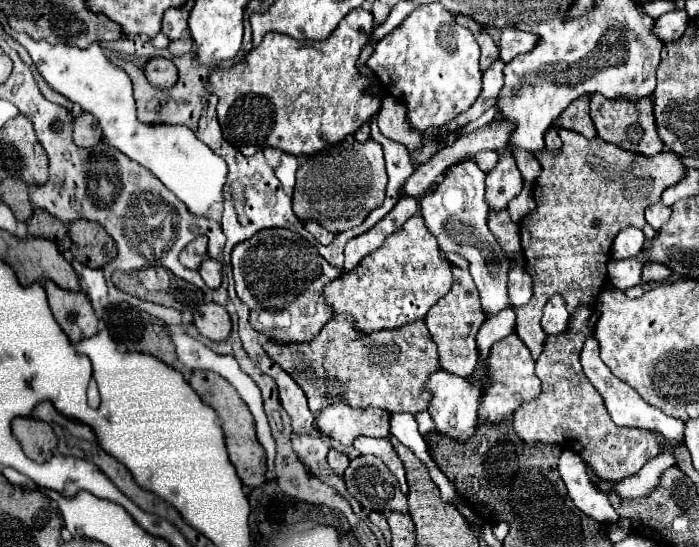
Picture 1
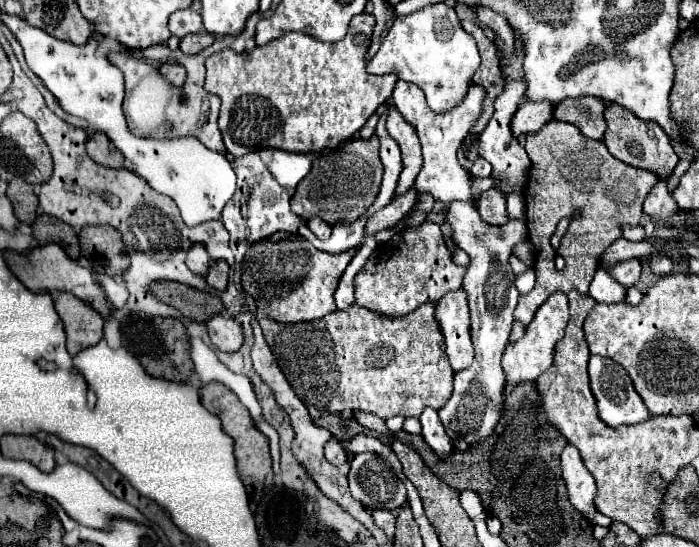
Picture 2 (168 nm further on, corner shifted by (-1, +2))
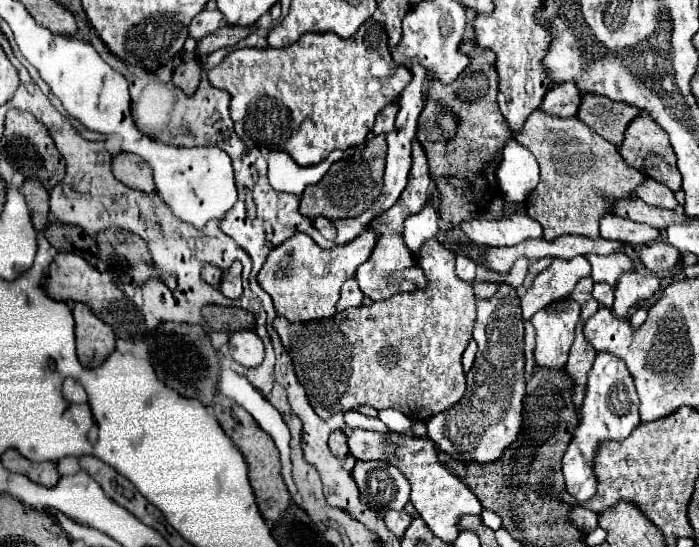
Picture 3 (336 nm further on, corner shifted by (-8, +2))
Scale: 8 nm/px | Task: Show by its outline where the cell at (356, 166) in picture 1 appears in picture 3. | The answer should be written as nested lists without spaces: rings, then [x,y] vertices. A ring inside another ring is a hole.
[[[375,135],[371,141],[365,143],[363,151],[355,153],[349,159],[337,161],[331,165],[327,175],[317,183],[309,185],[301,195],[301,213],[309,219],[315,217],[327,217],[327,219],[345,219],[345,217],[357,217],[365,209],[373,205],[373,201],[379,197],[383,189],[383,169],[385,169],[385,157],[387,157],[387,141],[385,135]]]

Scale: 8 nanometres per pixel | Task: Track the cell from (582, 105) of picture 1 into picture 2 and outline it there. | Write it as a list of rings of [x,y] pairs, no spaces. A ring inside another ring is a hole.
[[[578,97],[564,99],[554,107],[554,119],[576,125],[582,135],[590,139],[602,139],[604,135],[604,109],[606,103],[598,97]]]

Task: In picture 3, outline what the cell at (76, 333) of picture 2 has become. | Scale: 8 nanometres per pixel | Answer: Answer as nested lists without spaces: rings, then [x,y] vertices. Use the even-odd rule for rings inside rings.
[[[73,305],[77,355],[81,365],[99,367],[115,351],[115,333],[87,305]]]

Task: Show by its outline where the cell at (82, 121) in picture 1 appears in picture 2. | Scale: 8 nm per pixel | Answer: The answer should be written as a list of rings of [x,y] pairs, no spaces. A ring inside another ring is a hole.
[[[96,131],[92,137],[86,141],[86,151],[92,157],[92,161],[106,165],[106,167],[124,167],[124,157],[122,153],[108,141],[108,137],[100,131]]]

